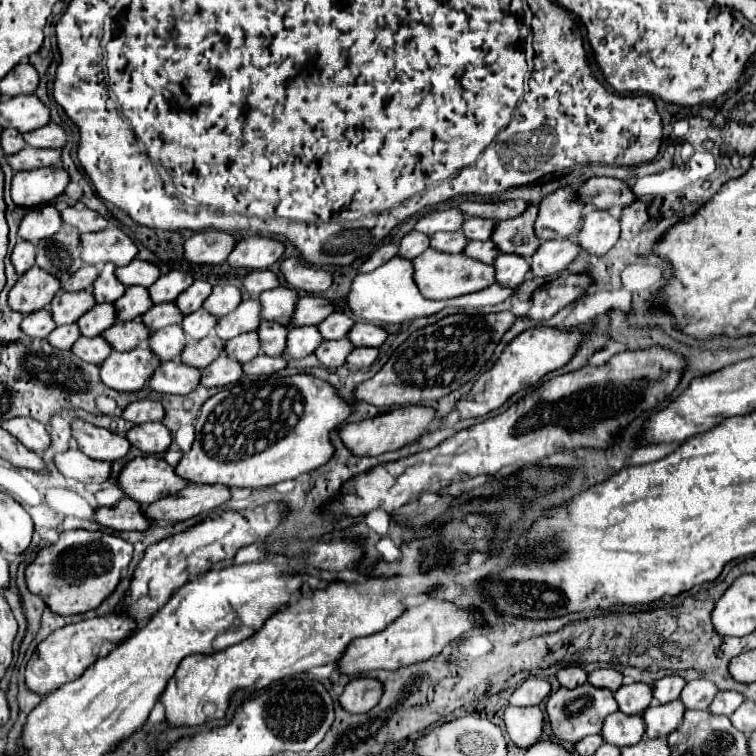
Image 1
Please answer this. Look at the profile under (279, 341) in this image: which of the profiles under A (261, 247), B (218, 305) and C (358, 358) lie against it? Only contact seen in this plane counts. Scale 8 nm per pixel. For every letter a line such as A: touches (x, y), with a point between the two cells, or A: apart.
A: apart
B: apart
C: apart

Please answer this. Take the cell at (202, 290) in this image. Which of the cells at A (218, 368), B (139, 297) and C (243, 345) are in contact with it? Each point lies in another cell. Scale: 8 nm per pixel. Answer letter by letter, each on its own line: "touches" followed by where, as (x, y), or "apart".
A: apart
B: apart
C: apart

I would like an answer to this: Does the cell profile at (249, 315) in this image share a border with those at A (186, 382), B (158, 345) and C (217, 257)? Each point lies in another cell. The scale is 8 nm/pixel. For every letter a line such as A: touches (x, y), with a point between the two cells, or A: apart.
A: apart
B: apart
C: apart

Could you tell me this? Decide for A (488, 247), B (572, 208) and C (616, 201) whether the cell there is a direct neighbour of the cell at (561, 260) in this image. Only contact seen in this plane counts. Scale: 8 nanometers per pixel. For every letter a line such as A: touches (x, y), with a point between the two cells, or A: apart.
A: apart
B: touches (557, 238)
C: apart

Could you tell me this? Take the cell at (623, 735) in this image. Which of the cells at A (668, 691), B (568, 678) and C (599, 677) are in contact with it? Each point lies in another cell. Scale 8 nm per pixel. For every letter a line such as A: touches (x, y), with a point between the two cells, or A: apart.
A: apart
B: apart
C: apart

